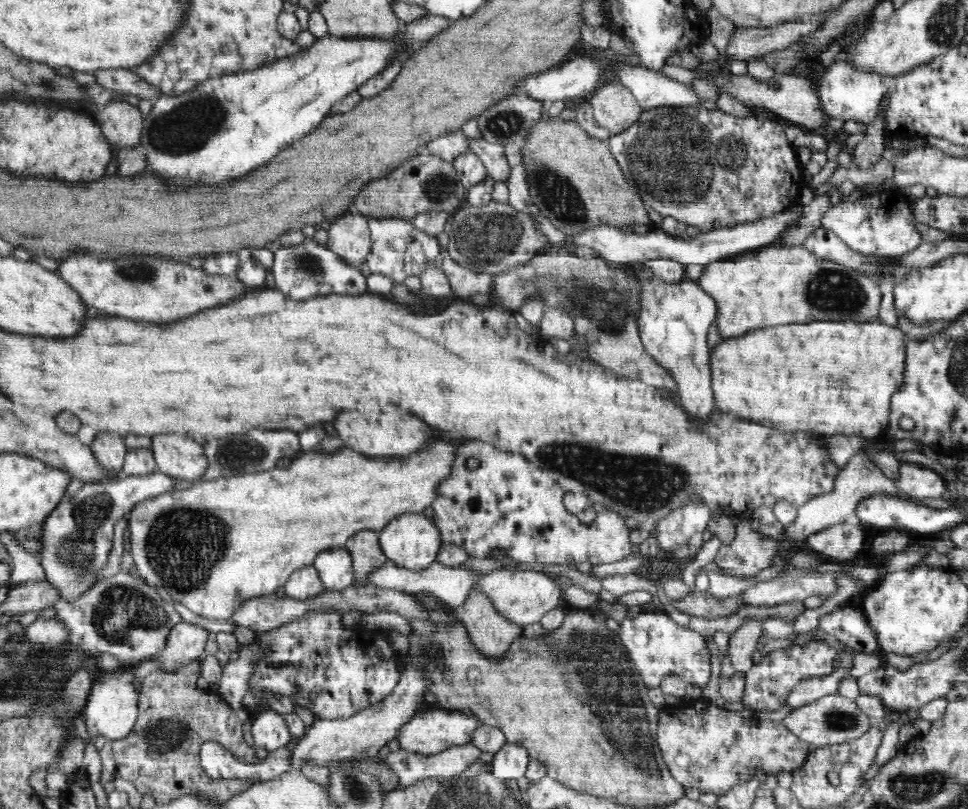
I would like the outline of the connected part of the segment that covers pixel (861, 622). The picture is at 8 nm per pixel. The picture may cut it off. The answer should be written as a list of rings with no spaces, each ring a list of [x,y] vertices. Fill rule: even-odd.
[[[848,605],[820,618],[822,633],[840,644],[850,644],[855,652],[872,654],[879,651],[878,641],[861,608]]]

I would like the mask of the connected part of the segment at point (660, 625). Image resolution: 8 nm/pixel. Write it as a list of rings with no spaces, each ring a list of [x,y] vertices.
[[[644,611],[634,618],[626,616],[618,633],[648,690],[658,688],[664,677],[673,674],[680,675],[688,686],[704,687],[710,680],[711,663],[706,638],[689,628],[678,626],[668,615]]]

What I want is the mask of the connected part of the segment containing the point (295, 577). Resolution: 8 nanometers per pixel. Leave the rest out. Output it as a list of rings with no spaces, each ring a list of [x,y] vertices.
[[[314,565],[295,570],[288,578],[284,588],[287,597],[297,600],[316,598],[326,591]]]

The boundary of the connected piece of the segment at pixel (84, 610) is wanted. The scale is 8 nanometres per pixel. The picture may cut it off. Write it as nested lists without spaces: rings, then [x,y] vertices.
[[[119,573],[102,579],[96,586],[86,590],[76,602],[67,602],[61,599],[52,606],[57,611],[56,620],[62,622],[68,629],[72,642],[87,650],[96,650],[100,653],[110,653],[116,657],[122,666],[139,664],[141,659],[149,655],[158,655],[162,648],[166,647],[168,632],[183,622],[180,614],[174,609],[174,605],[162,599],[156,587],[147,586],[140,579],[134,578],[130,573]]]

